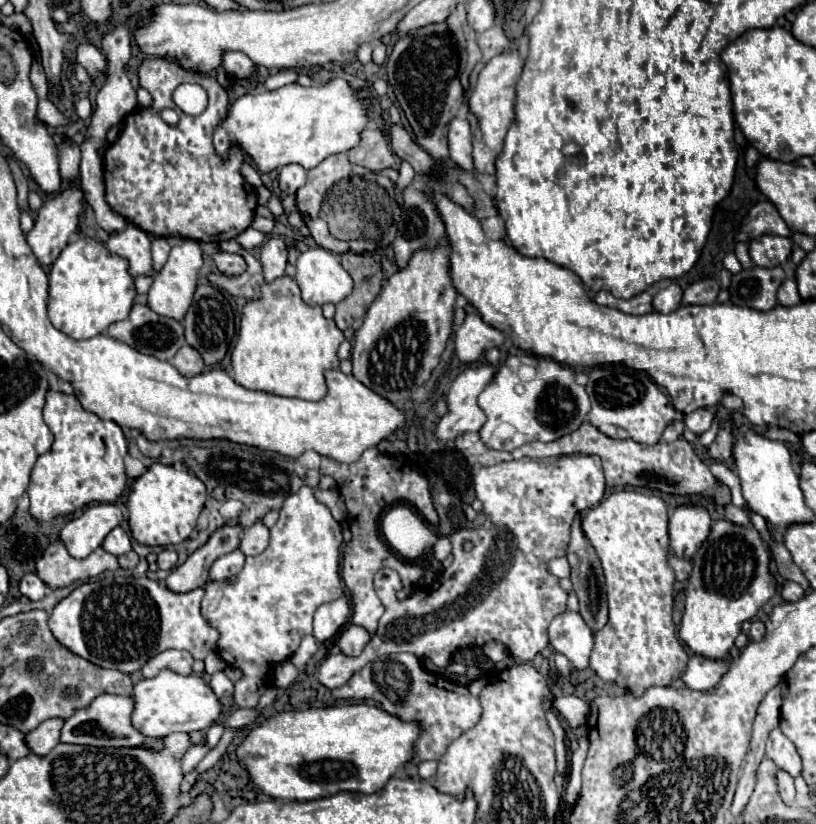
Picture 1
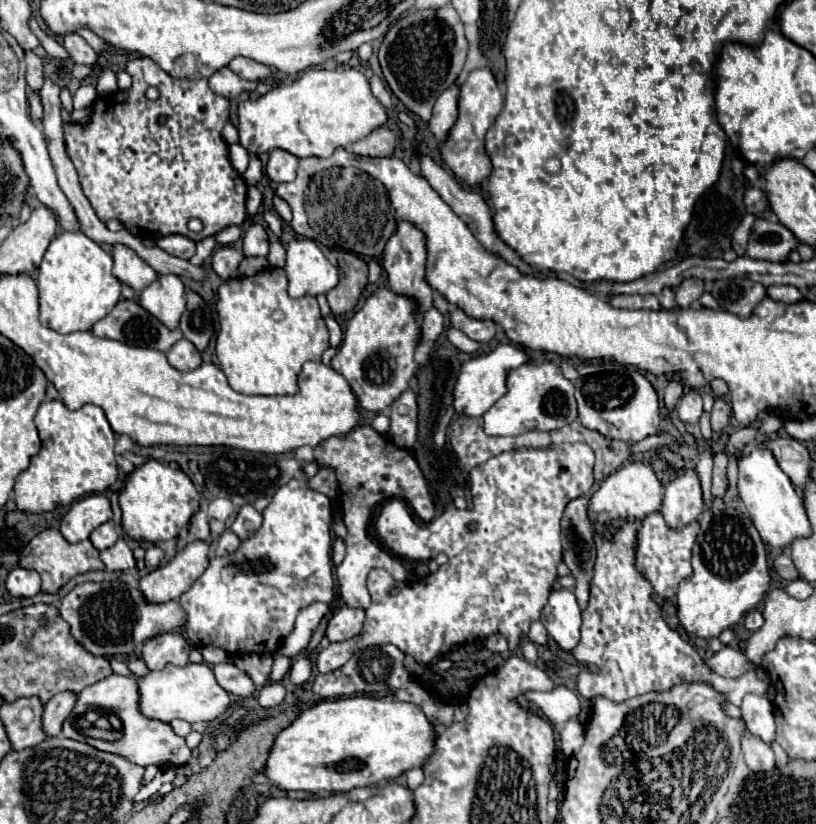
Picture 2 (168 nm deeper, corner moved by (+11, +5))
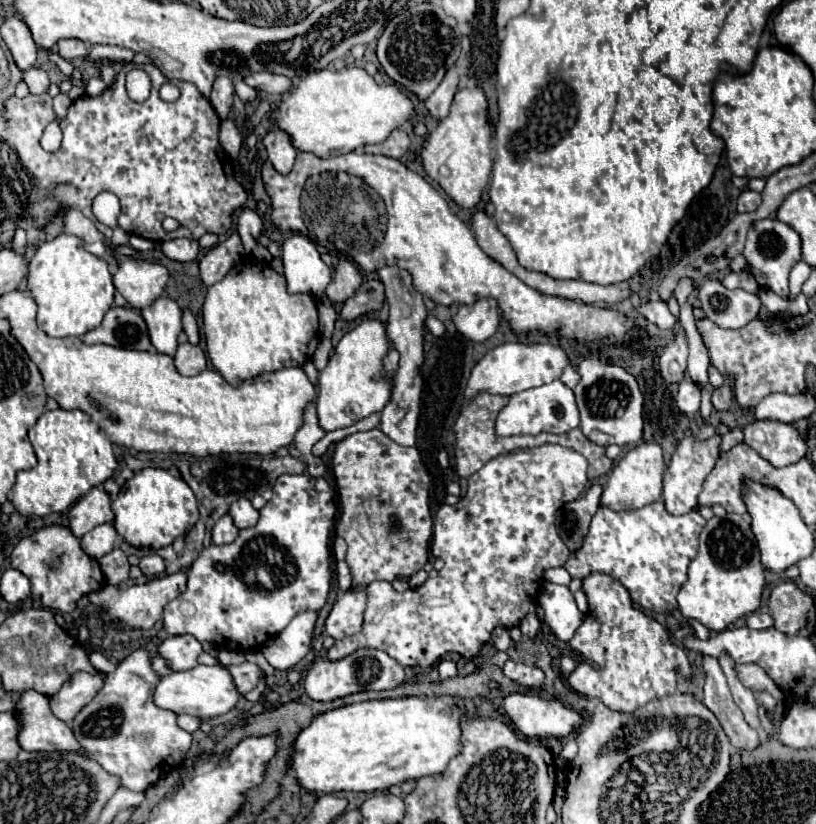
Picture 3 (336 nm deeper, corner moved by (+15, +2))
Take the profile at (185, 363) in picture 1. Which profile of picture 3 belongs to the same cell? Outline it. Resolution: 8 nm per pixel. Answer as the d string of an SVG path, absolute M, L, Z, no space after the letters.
M189 342L179 344L173 360L175 360L175 368L181 376L195 376L207 368L207 360L205 360L203 350L199 346L189 344Z

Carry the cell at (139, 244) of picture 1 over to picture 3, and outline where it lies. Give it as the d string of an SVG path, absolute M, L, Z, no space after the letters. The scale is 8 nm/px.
M127 258L113 274L115 288L133 308L145 308L163 294L169 280L169 270L163 264L153 264L141 258Z

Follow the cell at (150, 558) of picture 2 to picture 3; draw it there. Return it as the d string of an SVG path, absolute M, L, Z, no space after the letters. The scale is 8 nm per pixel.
M147 554L141 558L139 568L147 578L153 578L153 576L159 576L165 572L165 562L159 554Z

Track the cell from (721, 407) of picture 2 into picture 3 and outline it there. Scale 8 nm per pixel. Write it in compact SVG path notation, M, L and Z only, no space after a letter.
M723 384L721 388L713 390L711 402L713 402L713 408L717 412L725 412L731 406L731 402L733 402L733 390L731 390L731 386L729 384Z

